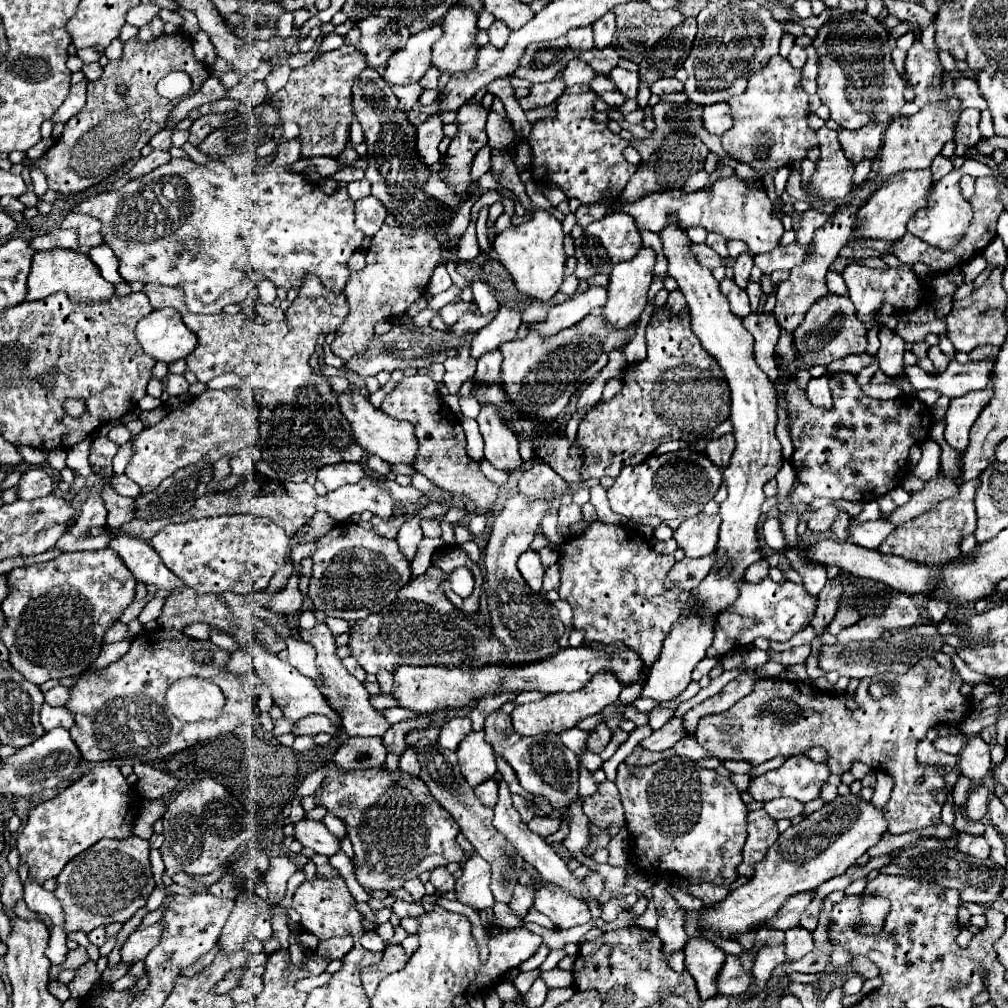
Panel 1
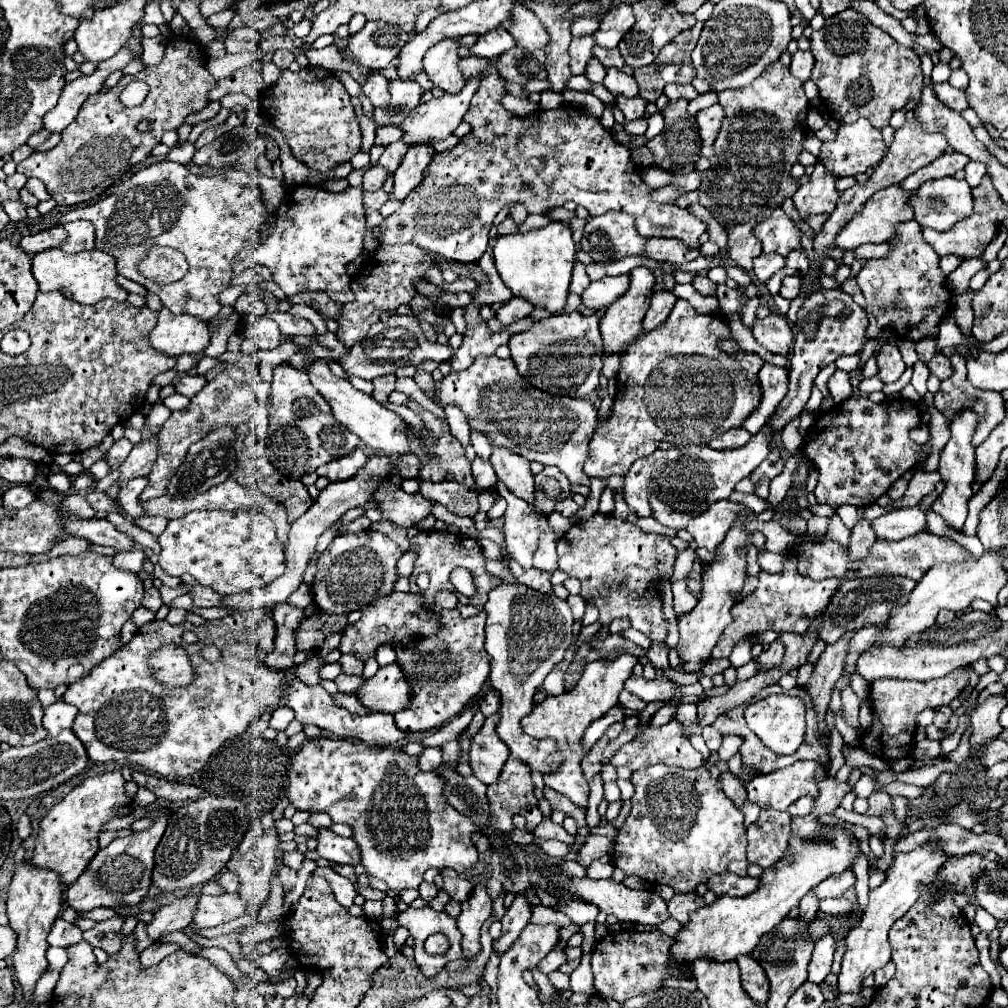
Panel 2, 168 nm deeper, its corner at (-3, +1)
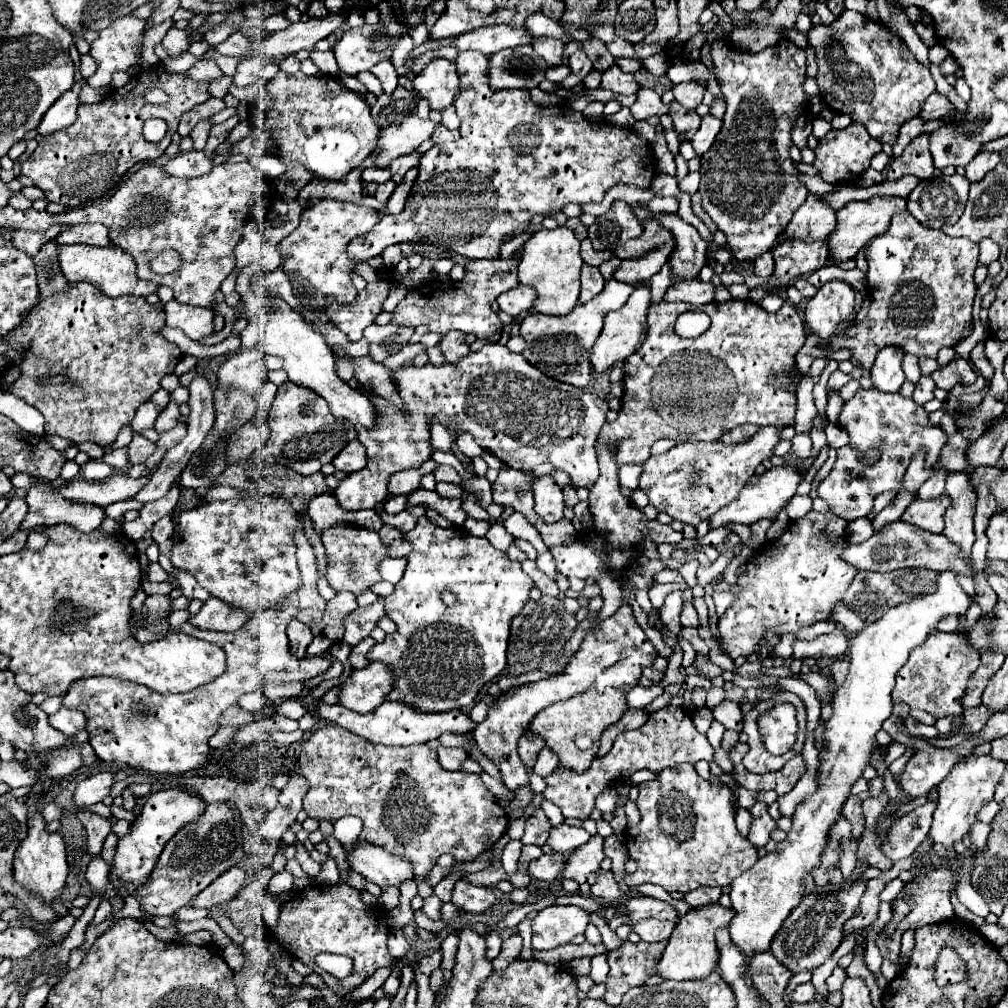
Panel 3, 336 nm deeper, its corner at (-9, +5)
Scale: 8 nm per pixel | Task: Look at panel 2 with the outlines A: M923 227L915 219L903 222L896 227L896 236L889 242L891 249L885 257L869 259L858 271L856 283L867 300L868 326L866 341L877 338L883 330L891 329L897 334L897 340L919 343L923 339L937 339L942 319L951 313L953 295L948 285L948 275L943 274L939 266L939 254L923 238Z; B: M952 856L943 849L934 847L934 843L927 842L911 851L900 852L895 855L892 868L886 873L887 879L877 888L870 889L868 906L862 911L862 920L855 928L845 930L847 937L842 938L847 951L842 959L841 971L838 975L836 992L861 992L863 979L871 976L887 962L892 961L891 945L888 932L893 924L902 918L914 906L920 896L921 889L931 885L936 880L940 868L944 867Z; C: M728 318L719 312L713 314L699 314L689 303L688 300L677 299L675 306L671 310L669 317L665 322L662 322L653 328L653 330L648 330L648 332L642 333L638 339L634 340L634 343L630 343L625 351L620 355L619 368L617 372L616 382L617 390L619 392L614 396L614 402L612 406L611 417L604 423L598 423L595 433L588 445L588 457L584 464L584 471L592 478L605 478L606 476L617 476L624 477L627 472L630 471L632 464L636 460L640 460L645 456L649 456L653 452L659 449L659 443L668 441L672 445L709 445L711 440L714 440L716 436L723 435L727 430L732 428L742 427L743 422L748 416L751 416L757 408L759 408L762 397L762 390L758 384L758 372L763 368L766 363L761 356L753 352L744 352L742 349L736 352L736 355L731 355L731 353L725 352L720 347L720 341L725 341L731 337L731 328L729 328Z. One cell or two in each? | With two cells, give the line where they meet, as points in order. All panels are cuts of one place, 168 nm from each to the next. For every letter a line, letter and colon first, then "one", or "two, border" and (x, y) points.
A: one
B: one
C: one

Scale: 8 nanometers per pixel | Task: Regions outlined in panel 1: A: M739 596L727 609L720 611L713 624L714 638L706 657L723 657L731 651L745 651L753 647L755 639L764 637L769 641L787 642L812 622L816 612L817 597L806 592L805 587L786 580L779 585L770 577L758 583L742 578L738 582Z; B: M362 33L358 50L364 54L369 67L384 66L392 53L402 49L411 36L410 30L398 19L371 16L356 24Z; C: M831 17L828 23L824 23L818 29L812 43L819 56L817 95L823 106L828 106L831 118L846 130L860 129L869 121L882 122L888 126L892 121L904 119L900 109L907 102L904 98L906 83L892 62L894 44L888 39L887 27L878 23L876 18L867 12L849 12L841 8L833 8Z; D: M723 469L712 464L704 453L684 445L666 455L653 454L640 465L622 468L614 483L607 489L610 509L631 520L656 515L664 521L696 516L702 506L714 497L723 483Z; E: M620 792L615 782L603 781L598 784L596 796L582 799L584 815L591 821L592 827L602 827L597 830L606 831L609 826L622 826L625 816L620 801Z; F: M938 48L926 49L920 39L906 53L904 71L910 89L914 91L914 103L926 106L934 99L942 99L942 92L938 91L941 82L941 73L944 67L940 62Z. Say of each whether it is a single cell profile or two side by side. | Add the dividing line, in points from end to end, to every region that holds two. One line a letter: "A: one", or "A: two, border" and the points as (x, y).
A: one
B: one
C: one
D: one
E: one
F: one

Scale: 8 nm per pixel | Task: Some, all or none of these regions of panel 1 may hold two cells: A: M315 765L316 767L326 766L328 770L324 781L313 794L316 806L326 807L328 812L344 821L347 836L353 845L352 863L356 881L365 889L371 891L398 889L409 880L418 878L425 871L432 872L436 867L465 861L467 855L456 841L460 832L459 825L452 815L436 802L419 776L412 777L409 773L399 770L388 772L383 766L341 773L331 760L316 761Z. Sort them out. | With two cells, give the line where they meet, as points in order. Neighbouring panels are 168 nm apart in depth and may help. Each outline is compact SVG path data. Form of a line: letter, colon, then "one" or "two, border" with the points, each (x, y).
A: one

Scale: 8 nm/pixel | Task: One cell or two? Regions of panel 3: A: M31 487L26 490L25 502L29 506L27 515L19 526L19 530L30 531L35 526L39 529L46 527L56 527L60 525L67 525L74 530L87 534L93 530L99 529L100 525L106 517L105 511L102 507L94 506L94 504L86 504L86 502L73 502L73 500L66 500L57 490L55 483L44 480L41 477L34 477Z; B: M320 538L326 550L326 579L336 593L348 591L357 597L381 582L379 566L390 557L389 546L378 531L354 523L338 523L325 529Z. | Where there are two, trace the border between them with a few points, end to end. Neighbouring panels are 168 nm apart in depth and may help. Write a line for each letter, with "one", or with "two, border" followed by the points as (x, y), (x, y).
A: one
B: one

